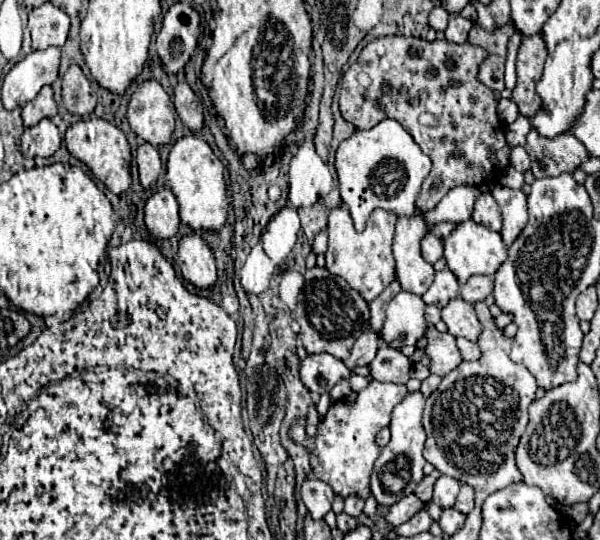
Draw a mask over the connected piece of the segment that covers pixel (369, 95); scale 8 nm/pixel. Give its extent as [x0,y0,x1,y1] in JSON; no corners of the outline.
[339,36,509,210]

